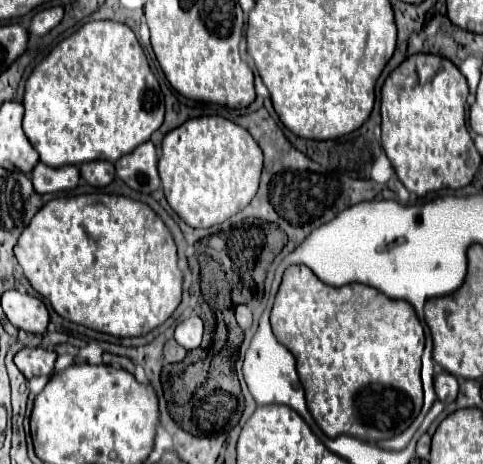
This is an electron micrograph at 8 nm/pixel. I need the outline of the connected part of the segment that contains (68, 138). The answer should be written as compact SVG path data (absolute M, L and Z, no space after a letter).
M111 20L87 22L75 34L57 44L27 78L23 106L25 136L39 152L41 162L53 168L67 164L79 166L93 160L117 162L123 154L129 154L135 150L135 146L147 142L151 134L163 124L165 114L159 82L153 76L133 30L121 22Z

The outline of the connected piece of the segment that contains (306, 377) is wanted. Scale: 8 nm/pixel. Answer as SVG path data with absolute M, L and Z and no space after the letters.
M289 266L271 310L271 326L277 340L297 358L309 412L327 436L349 434L365 442L387 440L401 434L421 412L423 388L419 372L425 330L409 302L387 298L381 290L355 282L341 288L327 286L307 266Z

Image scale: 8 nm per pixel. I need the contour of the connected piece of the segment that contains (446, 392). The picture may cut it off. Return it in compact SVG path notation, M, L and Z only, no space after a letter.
M439 372L435 376L435 392L437 392L437 398L445 404L453 402L459 394L459 384L457 384L457 378L449 372Z

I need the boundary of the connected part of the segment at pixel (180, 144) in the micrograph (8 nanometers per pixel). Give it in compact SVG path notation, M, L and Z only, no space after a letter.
M221 116L191 118L179 128L171 130L161 144L159 176L163 182L165 198L169 206L193 228L211 228L241 212L255 198L259 190L261 170L263 170L263 152L253 140L253 136L245 128Z

